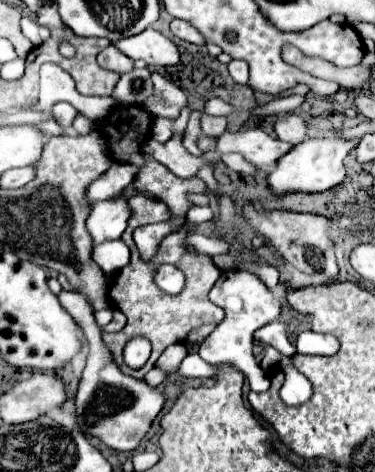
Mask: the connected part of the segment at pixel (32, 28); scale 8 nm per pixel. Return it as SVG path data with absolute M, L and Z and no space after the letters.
M23 17L20 21L20 25L21 30L23 30L23 34L32 40L32 44L35 47L42 44L42 40L38 34L38 24L36 24L36 22L32 22L28 17Z

